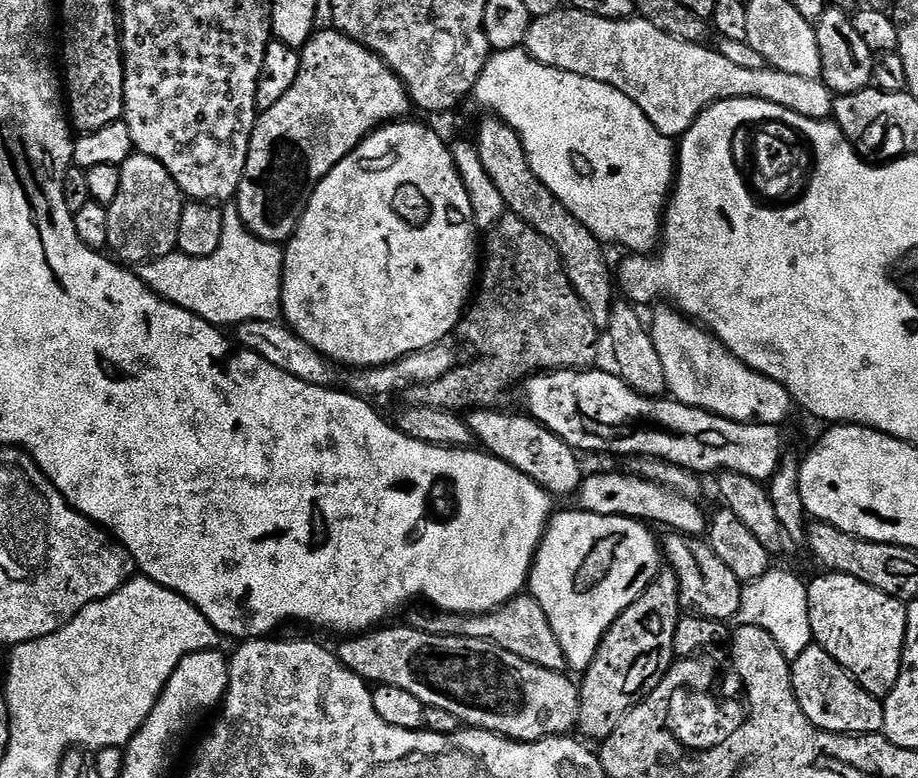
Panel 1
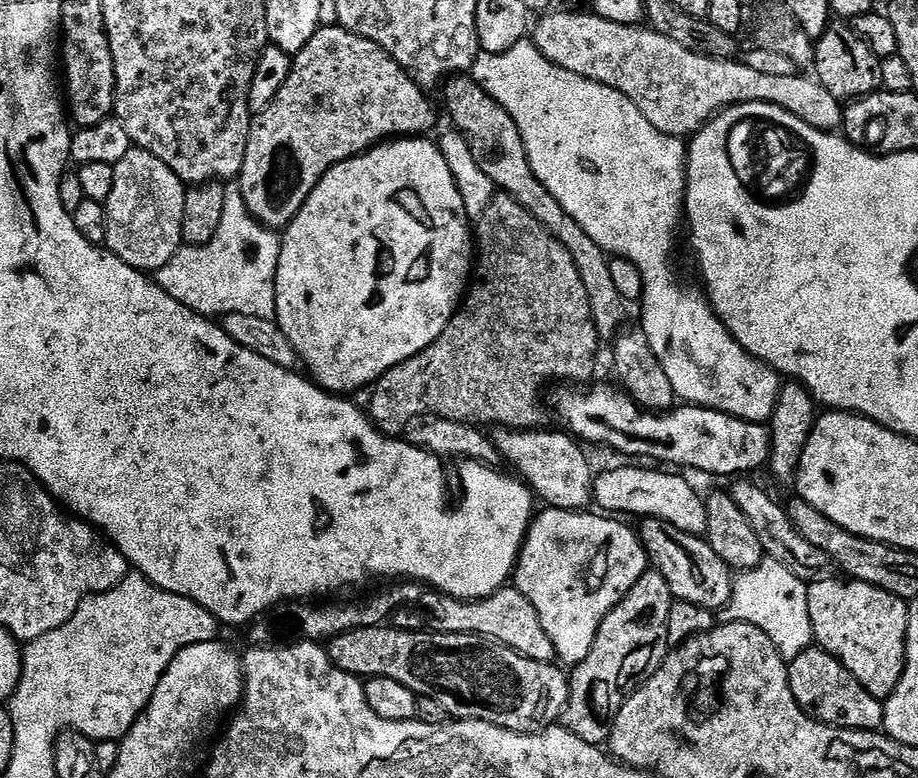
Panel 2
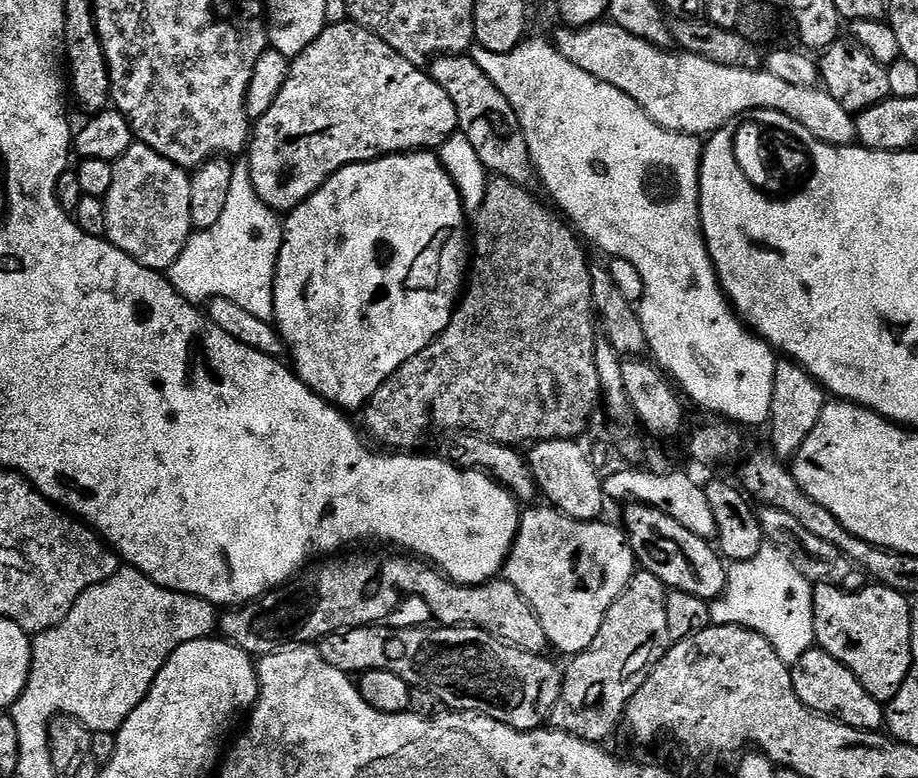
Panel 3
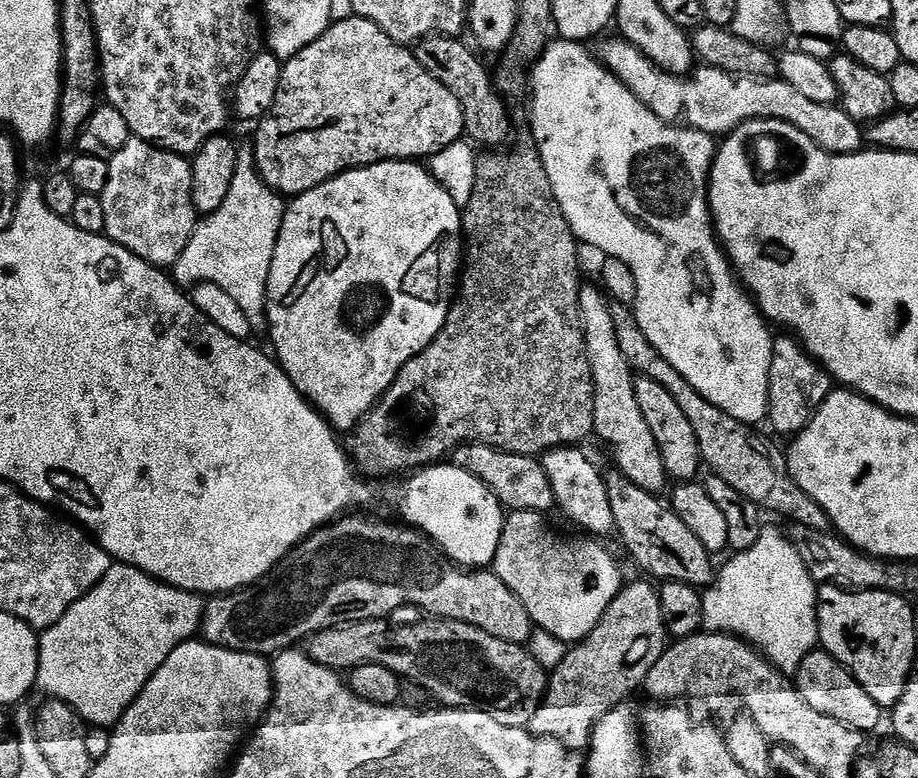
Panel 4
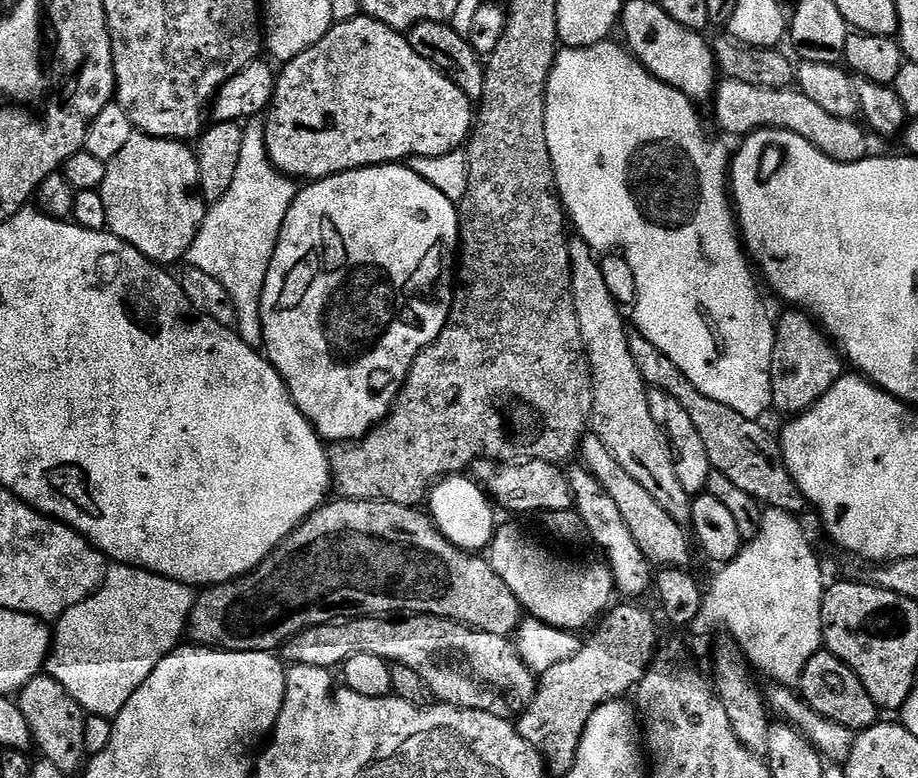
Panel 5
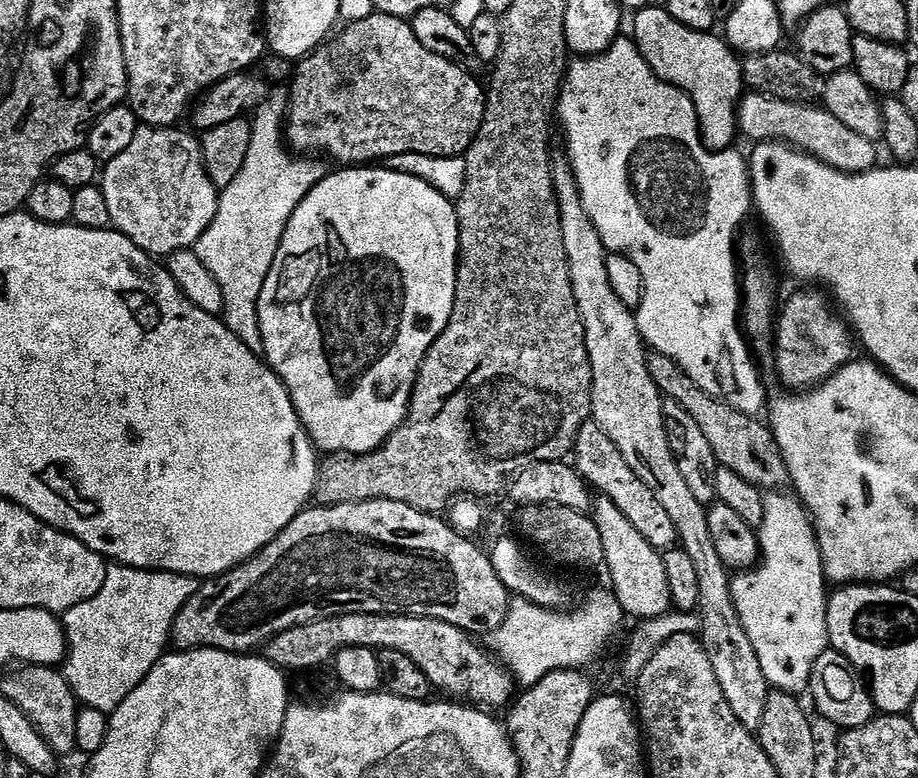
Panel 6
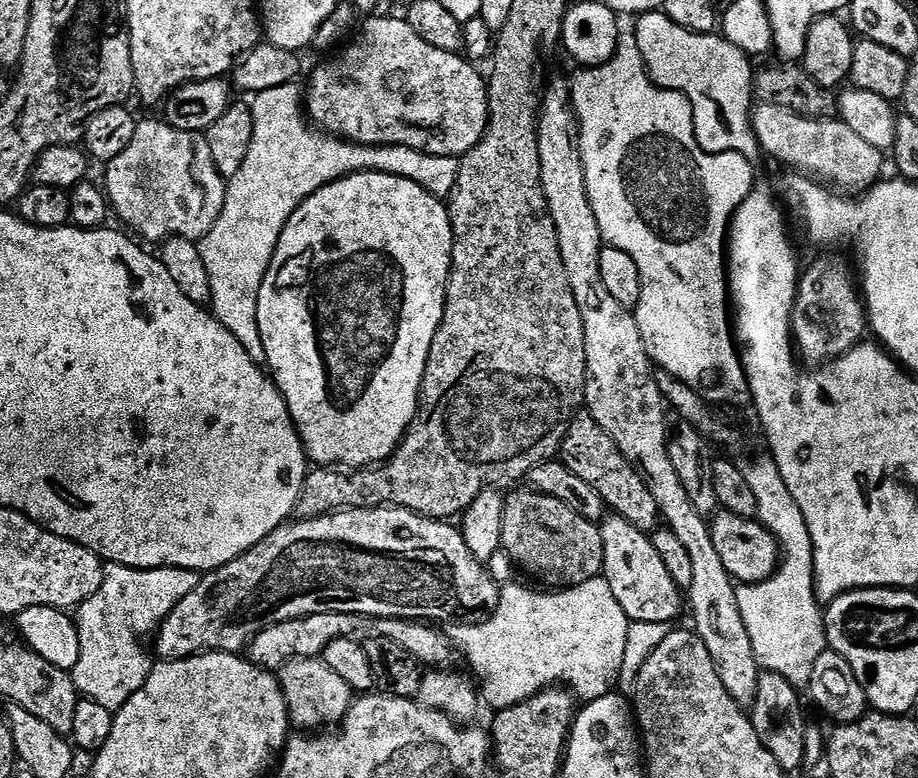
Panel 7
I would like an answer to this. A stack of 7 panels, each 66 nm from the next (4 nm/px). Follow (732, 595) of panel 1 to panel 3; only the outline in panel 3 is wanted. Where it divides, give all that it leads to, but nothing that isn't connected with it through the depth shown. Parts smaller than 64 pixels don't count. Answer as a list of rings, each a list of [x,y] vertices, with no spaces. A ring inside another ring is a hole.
[[[634,503],[625,508],[628,509],[624,512],[622,527],[628,533],[628,545],[634,550],[636,563],[643,571],[654,574],[665,588],[694,594],[694,598],[705,602],[719,600],[724,595],[728,568],[724,557],[709,541],[690,534],[686,526],[674,522],[674,518],[657,508]]]

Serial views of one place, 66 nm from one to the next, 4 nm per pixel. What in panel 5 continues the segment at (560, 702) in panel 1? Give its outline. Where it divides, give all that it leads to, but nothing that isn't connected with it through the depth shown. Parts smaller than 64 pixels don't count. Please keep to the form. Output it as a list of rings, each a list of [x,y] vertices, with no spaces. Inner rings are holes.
[[[412,614],[407,618],[373,618],[361,616],[355,620],[341,620],[331,624],[319,624],[303,628],[294,634],[282,646],[282,656],[289,665],[318,666],[329,670],[339,669],[354,654],[378,654],[378,658],[387,660],[389,664],[410,666],[426,686],[430,686],[433,697],[456,708],[482,710],[486,714],[494,714],[503,720],[519,717],[536,693],[537,677],[525,666],[516,653],[513,641],[506,636],[480,632],[469,628],[467,624],[459,624],[441,616]]]

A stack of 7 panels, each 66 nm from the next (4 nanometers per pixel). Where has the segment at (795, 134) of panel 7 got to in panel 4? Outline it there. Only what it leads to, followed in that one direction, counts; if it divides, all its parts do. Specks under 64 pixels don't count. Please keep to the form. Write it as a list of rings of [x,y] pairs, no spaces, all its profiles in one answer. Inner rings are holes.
[[[615,39],[599,41],[599,44],[601,43],[600,52],[598,51],[600,63],[609,68],[647,108],[651,109],[654,114],[658,114],[663,120],[683,122],[687,127],[697,128],[698,131],[705,132],[713,138],[723,138],[738,126],[751,120],[781,120],[802,130],[802,134],[806,134],[806,138],[810,138],[822,150],[833,152],[836,156],[849,156],[850,153],[861,151],[865,147],[866,132],[861,121],[850,118],[850,114],[846,114],[843,107],[836,104],[810,102],[810,98],[798,94],[798,90],[794,90],[794,86],[790,86],[784,80],[779,78],[755,80],[749,76],[731,76],[729,72],[723,72],[720,68],[707,66],[697,67],[691,74],[675,76],[673,72],[664,72],[654,61],[646,58],[627,40]]]

